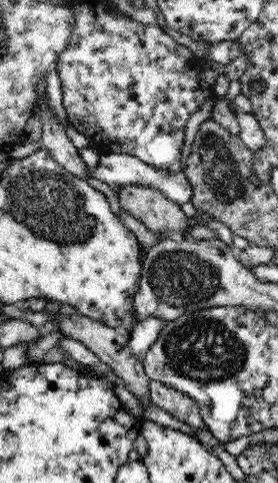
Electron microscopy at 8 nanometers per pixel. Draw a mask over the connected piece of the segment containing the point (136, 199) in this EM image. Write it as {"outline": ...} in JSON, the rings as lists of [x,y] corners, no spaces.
{"outline":[[[144,185],[122,186],[118,191],[118,199],[120,207],[144,223],[149,231],[156,234],[156,237],[163,234],[164,238],[169,239],[168,233],[180,232],[186,235],[189,230],[187,223],[189,217],[179,205],[167,198],[161,190]]]}

